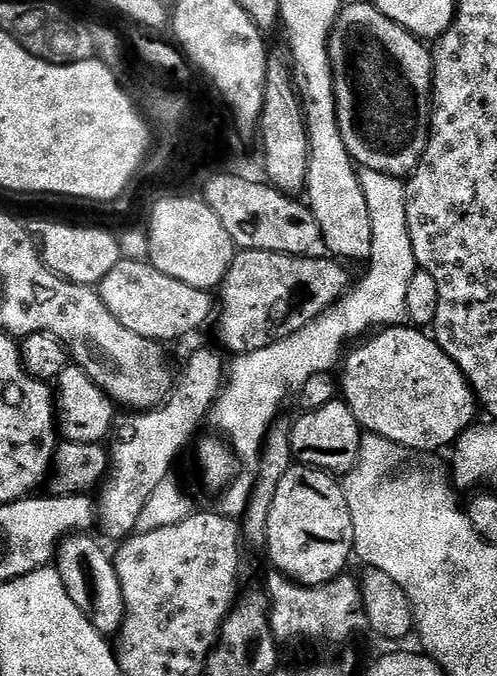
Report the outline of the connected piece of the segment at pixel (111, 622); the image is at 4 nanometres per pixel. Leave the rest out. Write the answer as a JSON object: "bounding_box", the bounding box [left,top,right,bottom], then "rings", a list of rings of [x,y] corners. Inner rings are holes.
{"bounding_box":[54,532,124,637],"rings":[[[74,532],[60,541],[54,557],[54,567],[62,578],[62,586],[66,586],[66,594],[70,594],[70,598],[74,598],[74,606],[78,606],[78,610],[82,610],[86,618],[90,618],[94,630],[98,630],[103,636],[115,637],[124,621],[124,599],[113,557],[109,553],[108,556],[104,553],[103,546],[92,537],[92,534]]]}

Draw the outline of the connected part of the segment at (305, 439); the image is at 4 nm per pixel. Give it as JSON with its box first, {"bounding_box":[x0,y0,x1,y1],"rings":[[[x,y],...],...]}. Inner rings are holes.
{"bounding_box":[291,398,362,474],"rings":[[[337,398],[318,406],[318,410],[301,411],[296,421],[291,421],[292,454],[297,465],[317,468],[319,472],[346,474],[360,461],[362,429],[358,418],[343,399]]]}

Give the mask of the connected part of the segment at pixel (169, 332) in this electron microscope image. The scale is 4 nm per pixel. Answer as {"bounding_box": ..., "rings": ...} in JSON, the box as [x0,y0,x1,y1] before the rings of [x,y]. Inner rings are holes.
{"bounding_box":[98,259,214,340],"rings":[[[120,259],[118,266],[114,266],[114,270],[100,280],[98,291],[106,310],[110,310],[110,314],[114,314],[114,318],[118,318],[126,330],[147,340],[180,340],[198,331],[214,316],[214,296],[211,291],[172,278],[156,269],[147,259]]]}

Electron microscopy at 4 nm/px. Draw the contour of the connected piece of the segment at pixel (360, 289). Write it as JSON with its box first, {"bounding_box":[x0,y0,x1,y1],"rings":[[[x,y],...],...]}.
{"bounding_box":[210,168,418,465],"rings":[[[365,168],[360,172],[360,185],[370,206],[370,230],[374,233],[370,259],[366,264],[368,273],[357,284],[355,281],[342,299],[331,304],[323,314],[314,318],[314,322],[302,326],[302,330],[290,338],[262,346],[262,350],[239,353],[233,364],[231,361],[226,383],[210,413],[210,420],[221,428],[219,431],[232,445],[241,465],[259,465],[264,439],[277,423],[279,416],[276,415],[288,392],[299,390],[310,374],[332,372],[345,355],[344,343],[347,340],[356,342],[373,330],[400,326],[408,320],[406,293],[410,290],[410,278],[414,278],[418,269],[406,222],[405,181],[398,176]]]}

